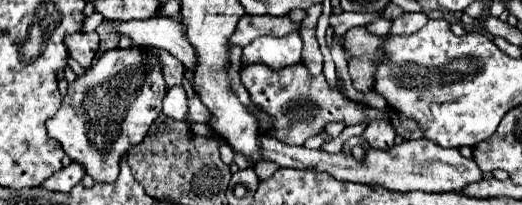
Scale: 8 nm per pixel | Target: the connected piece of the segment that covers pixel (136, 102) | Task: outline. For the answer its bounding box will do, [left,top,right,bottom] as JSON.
[47,48,167,182]

